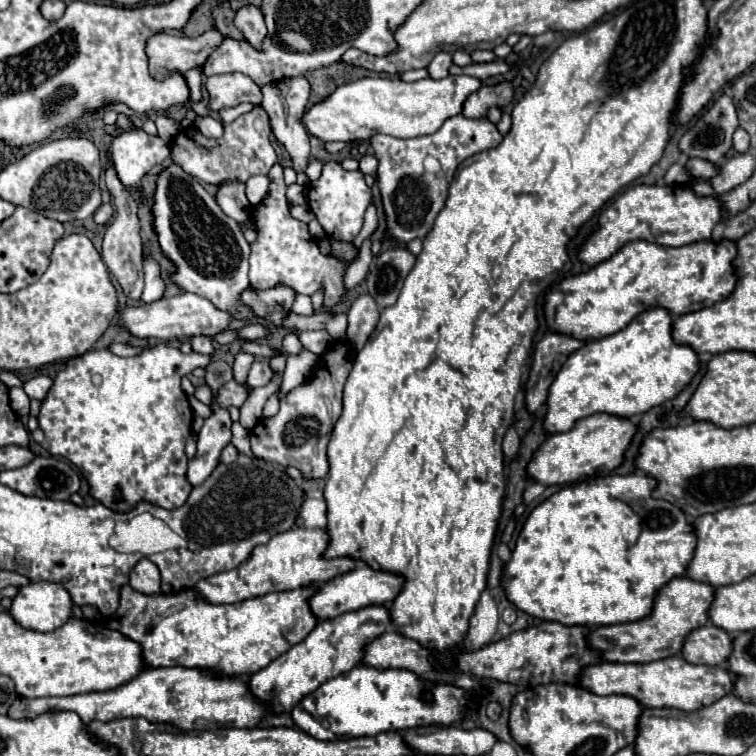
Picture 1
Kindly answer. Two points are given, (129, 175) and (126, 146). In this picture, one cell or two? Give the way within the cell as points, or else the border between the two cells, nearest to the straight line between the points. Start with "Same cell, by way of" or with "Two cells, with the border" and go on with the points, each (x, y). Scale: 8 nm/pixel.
Same cell, by way of (126, 159)

